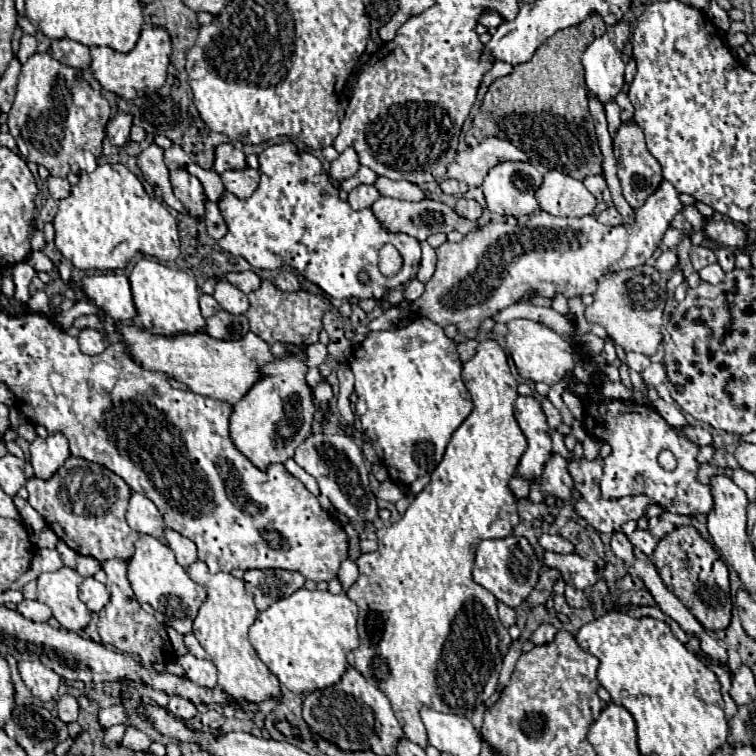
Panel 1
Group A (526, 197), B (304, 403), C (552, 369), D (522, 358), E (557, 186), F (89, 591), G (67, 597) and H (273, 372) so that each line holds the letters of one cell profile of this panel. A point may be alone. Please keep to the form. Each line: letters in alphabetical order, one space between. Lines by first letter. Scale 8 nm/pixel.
A
B H
C D
E
F
G

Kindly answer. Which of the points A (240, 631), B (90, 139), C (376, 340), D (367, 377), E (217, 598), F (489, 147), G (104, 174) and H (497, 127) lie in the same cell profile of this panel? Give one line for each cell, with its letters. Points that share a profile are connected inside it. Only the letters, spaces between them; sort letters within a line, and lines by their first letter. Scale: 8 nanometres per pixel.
A E
B
C D
F
G
H

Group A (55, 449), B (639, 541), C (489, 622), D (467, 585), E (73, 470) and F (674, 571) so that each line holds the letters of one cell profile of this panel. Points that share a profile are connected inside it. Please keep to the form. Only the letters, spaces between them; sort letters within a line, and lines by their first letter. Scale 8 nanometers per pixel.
A
B
C D
E
F

